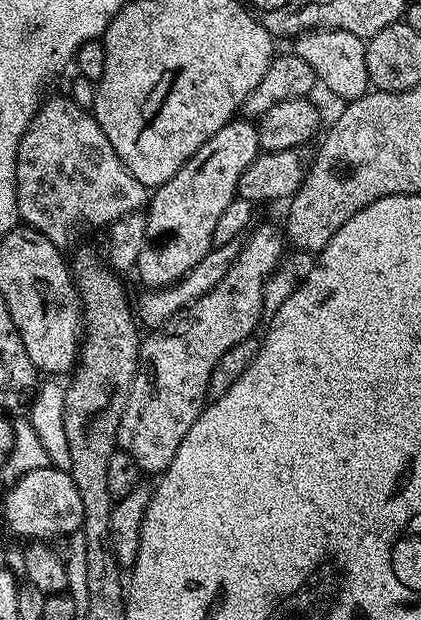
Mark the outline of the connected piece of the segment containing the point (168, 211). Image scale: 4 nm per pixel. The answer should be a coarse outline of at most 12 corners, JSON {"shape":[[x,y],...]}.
{"shape":[[229,122],[153,191],[136,275],[173,286],[214,246],[259,153]]}

